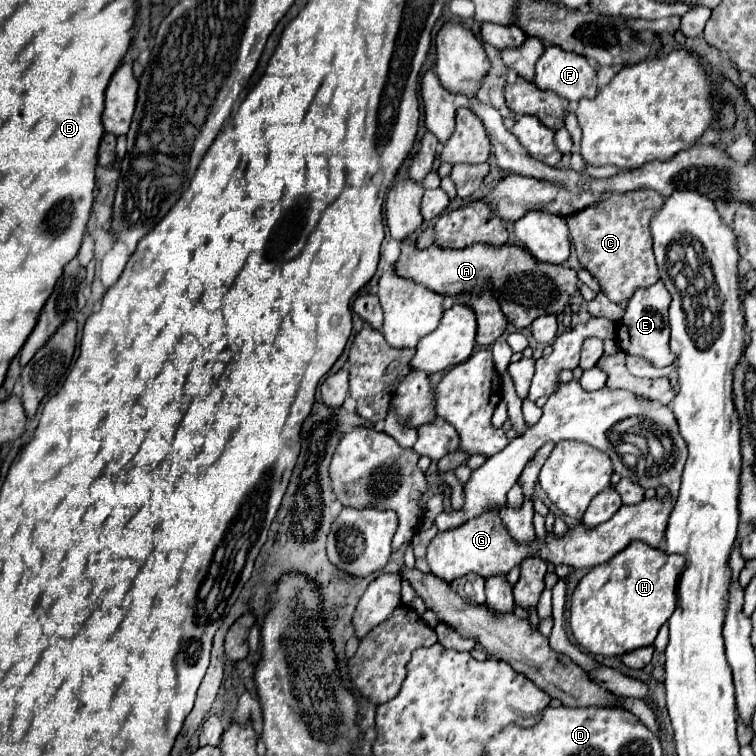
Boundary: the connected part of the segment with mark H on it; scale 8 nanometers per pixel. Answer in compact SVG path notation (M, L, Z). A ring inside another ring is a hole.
M634 542L616 554L610 562L590 568L572 594L570 604L570 628L572 636L586 652L594 656L620 656L644 646L650 646L660 630L660 626L672 616L676 604L676 584L684 568L684 558L678 554L666 556L644 542Z

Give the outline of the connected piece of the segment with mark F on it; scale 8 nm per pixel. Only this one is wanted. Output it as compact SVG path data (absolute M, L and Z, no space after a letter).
M548 46L536 62L534 84L540 90L556 92L572 104L578 104L582 98L594 98L598 92L596 70L588 60L558 46Z

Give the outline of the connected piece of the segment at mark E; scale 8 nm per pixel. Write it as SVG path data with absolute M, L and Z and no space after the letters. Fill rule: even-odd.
M660 280L648 288L638 288L634 296L628 300L622 320L616 324L618 346L632 356L642 356L656 368L670 366L674 362L674 354L668 348L668 338L670 338L668 306L670 306L670 294Z

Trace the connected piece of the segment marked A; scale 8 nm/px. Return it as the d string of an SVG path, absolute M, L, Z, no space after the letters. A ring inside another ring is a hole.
M402 244L402 254L396 262L396 272L404 278L416 280L418 284L438 294L452 298L458 298L464 292L482 294L486 288L490 288L504 316L516 328L530 326L538 316L562 314L564 308L570 304L570 298L578 292L576 270L566 268L562 264L540 262L528 250L514 244L472 244L462 250L434 246L418 250L414 246L406 248L406 244Z

